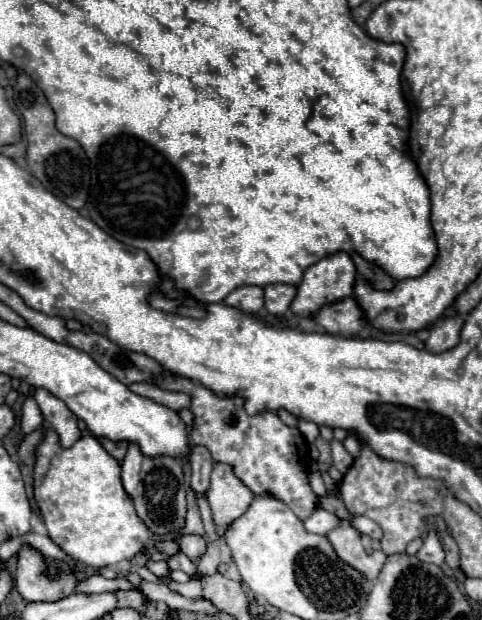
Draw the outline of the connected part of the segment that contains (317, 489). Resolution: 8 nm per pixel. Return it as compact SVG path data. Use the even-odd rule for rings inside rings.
M319 472L309 473L309 483L313 492L317 496L323 496L327 492L327 488Z

